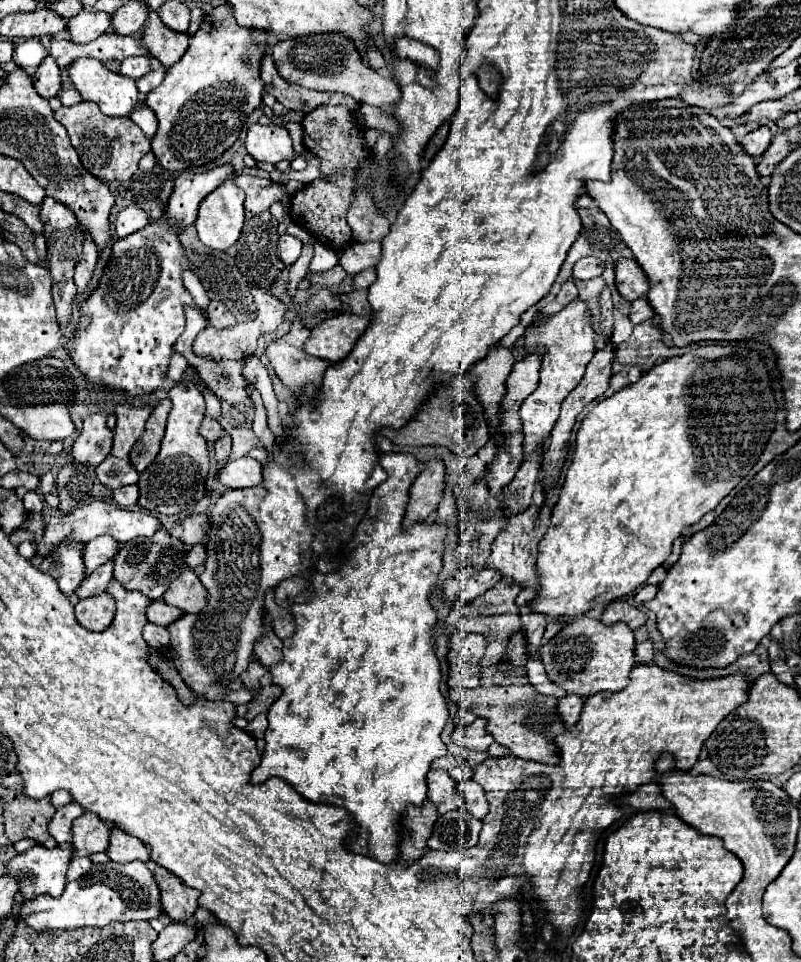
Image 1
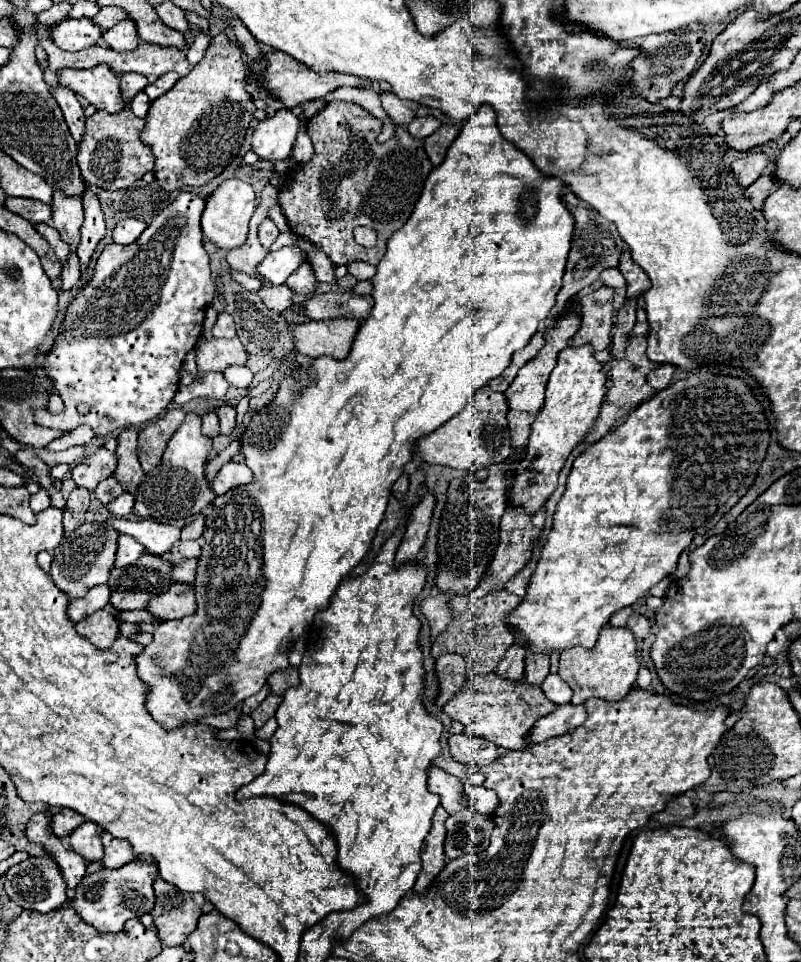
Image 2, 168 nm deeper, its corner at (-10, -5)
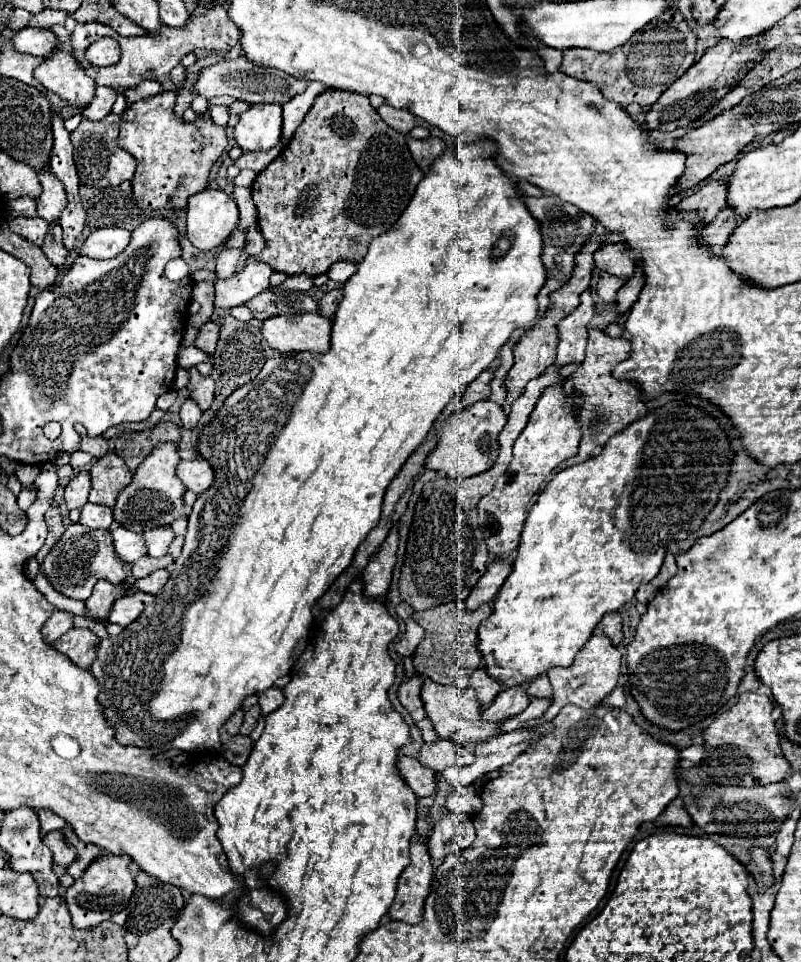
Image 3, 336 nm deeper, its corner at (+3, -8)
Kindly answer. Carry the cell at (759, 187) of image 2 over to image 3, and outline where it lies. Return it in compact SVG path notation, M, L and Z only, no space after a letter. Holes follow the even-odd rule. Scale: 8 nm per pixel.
M731 206L723 208L717 214L717 218L711 224L707 224L707 228L703 230L703 242L711 244L713 252L719 252L727 244L729 236L733 234L733 230L739 226L737 218L739 216L737 216L737 212Z

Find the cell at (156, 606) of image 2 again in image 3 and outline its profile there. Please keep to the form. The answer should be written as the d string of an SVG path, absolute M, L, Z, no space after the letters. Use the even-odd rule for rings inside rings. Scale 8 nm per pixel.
M135 592L131 596L123 596L123 598L115 600L115 608L113 608L113 612L111 612L111 616L107 620L113 622L113 624L129 626L153 602L155 602L155 596L153 594L145 594L145 592Z

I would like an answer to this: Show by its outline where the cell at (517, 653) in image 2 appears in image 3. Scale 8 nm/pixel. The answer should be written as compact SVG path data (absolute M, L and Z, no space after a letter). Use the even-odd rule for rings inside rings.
M485 666L477 668L471 676L471 686L475 688L477 696L479 696L479 702L483 706L489 706L493 702L493 698L503 690L503 684L499 684L489 672Z

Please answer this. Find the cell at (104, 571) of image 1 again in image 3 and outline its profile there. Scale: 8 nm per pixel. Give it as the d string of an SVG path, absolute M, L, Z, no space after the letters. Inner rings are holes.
M55 610L53 616L45 622L43 626L43 636L49 644L53 644L59 636L63 636L67 630L73 628L73 620L75 616L71 612L61 612L61 610Z

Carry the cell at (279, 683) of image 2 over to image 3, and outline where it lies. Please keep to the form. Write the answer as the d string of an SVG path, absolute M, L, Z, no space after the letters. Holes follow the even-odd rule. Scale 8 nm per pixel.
M275 686L273 688L267 688L263 692L257 692L257 698L259 698L259 706L263 710L263 716L267 716L269 712L277 710L283 704L283 700L285 700L283 690L281 688L275 688Z

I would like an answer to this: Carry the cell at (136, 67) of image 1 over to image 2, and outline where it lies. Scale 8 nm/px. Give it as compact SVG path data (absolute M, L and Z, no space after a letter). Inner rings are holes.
M126 73L120 77L120 89L122 89L122 99L130 101L136 93L140 93L144 87L148 85L144 75L136 75L136 73Z

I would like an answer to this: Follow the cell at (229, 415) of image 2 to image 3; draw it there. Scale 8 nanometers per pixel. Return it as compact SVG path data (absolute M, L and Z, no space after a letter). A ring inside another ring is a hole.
M193 368L187 388L189 388L189 398L195 400L203 412L211 408L211 404L215 400L215 380L211 376L201 376Z

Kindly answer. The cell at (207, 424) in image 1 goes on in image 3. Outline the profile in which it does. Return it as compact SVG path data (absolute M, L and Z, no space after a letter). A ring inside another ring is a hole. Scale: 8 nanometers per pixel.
M189 398L189 400L185 400L183 402L183 406L181 406L181 410L179 410L179 416L181 416L181 422L183 422L183 428L187 428L187 430L193 430L197 424L199 424L199 420L201 420L201 410L199 410L199 406Z

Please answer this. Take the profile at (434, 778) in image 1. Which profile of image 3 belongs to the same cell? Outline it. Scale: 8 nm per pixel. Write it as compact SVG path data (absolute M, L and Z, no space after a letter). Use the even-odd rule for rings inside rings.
M401 756L397 762L399 772L403 774L405 782L411 786L411 790L419 796L435 796L439 792L439 780L435 776L433 770L429 770L427 766L423 766L419 760L409 758L409 756Z

